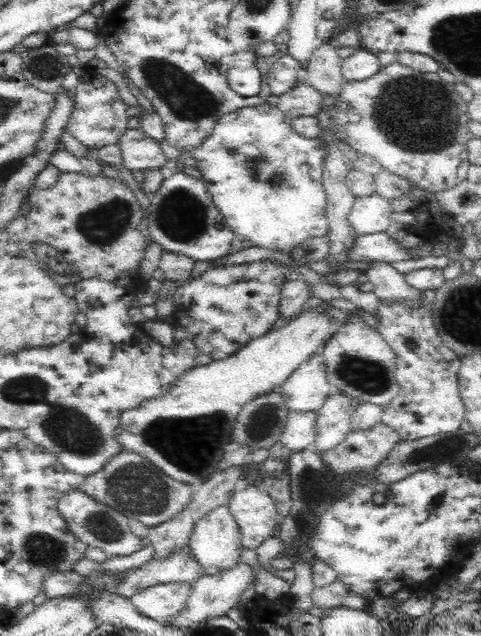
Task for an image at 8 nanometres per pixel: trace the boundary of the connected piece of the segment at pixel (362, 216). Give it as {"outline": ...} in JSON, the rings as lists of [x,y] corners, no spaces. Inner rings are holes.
{"outline":[[[374,193],[371,196],[354,198],[346,219],[357,236],[385,233],[390,224],[391,211],[390,201]]]}

